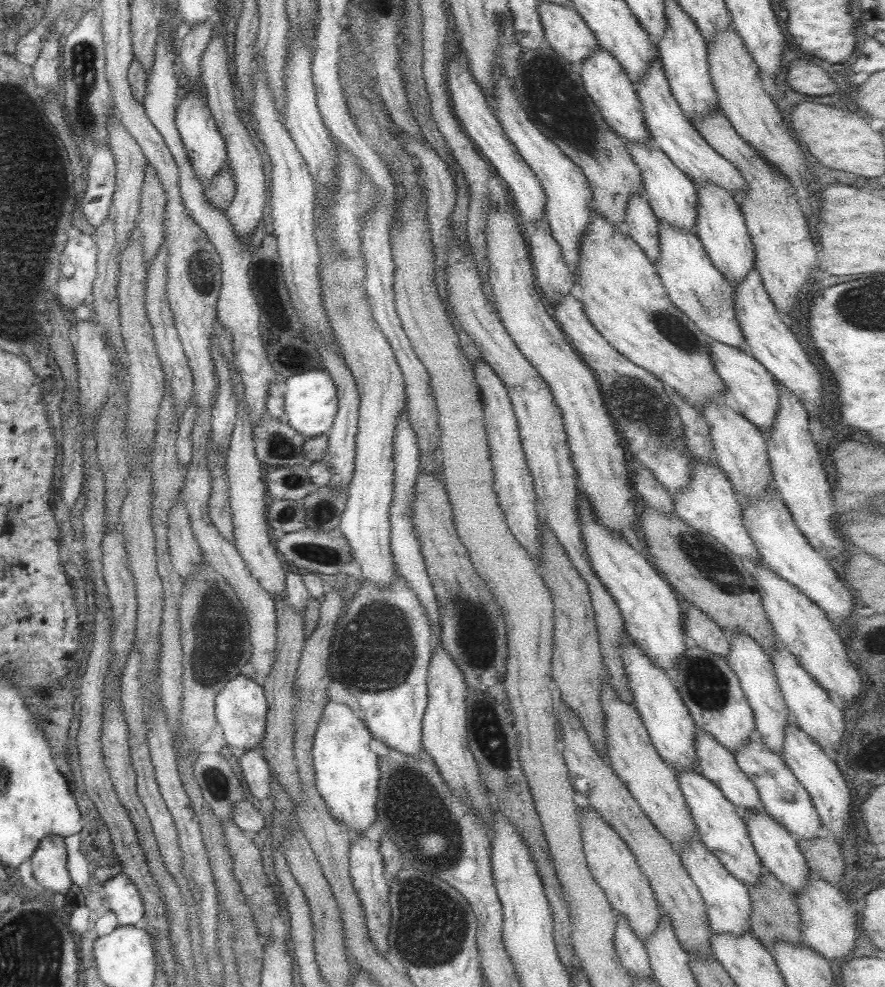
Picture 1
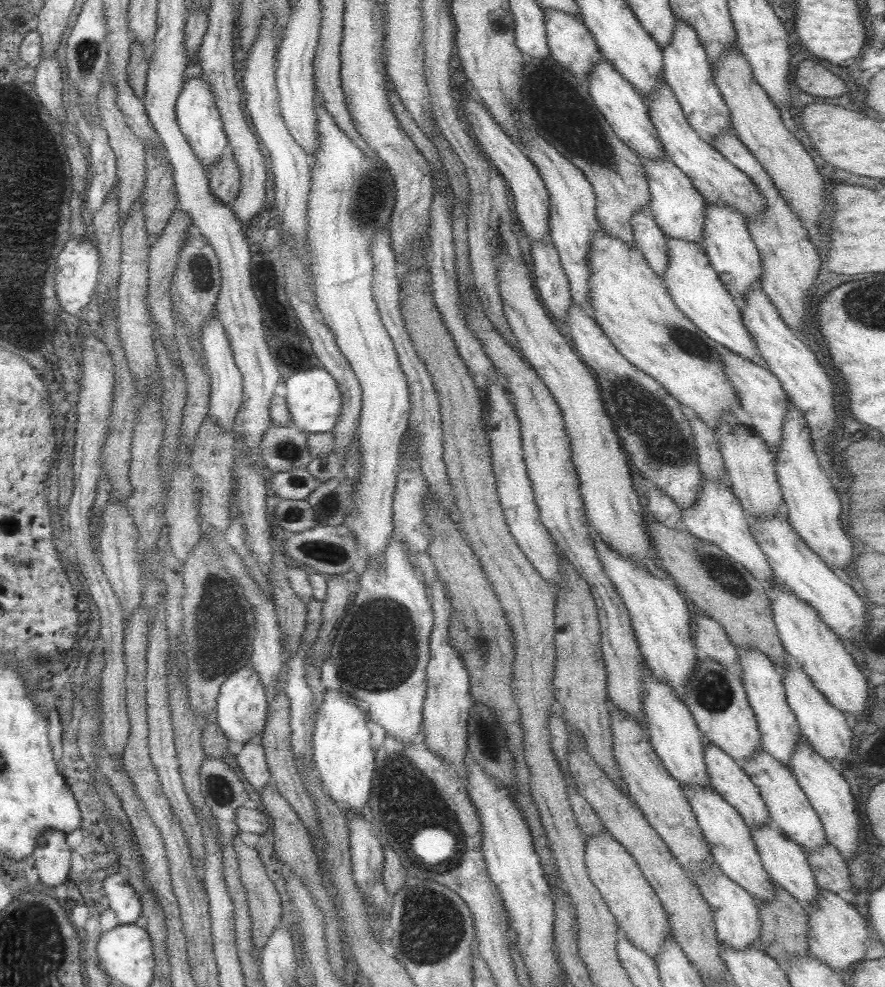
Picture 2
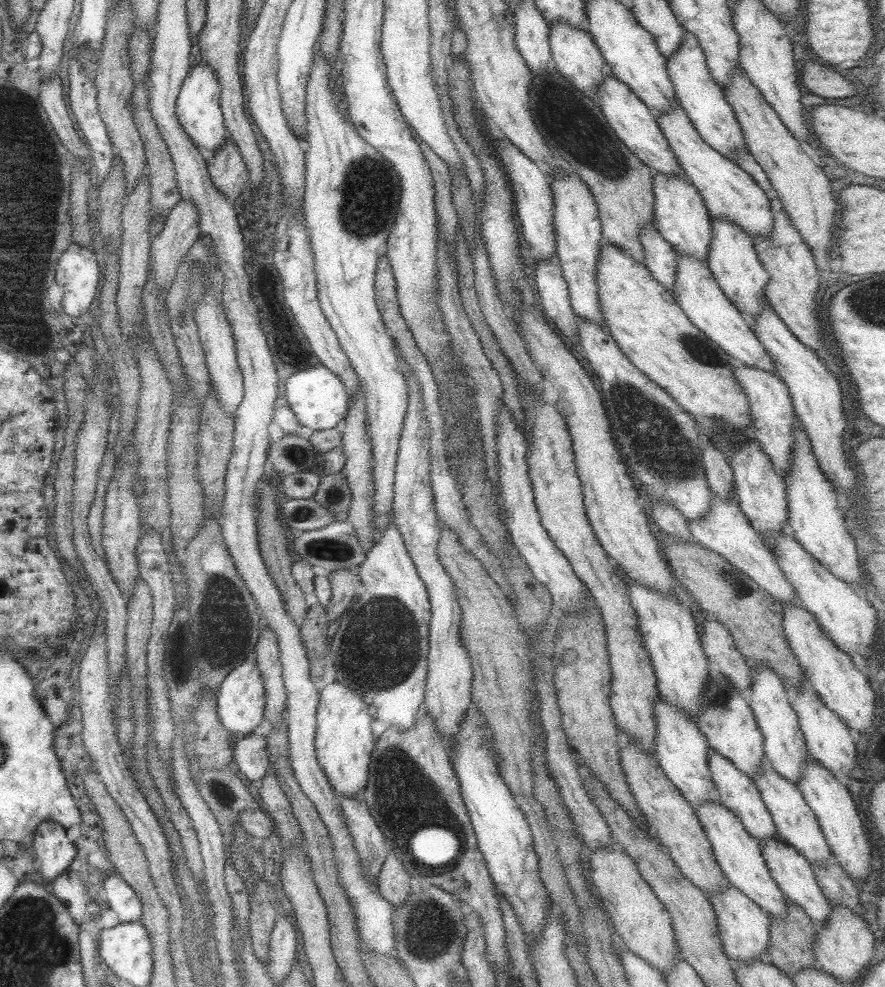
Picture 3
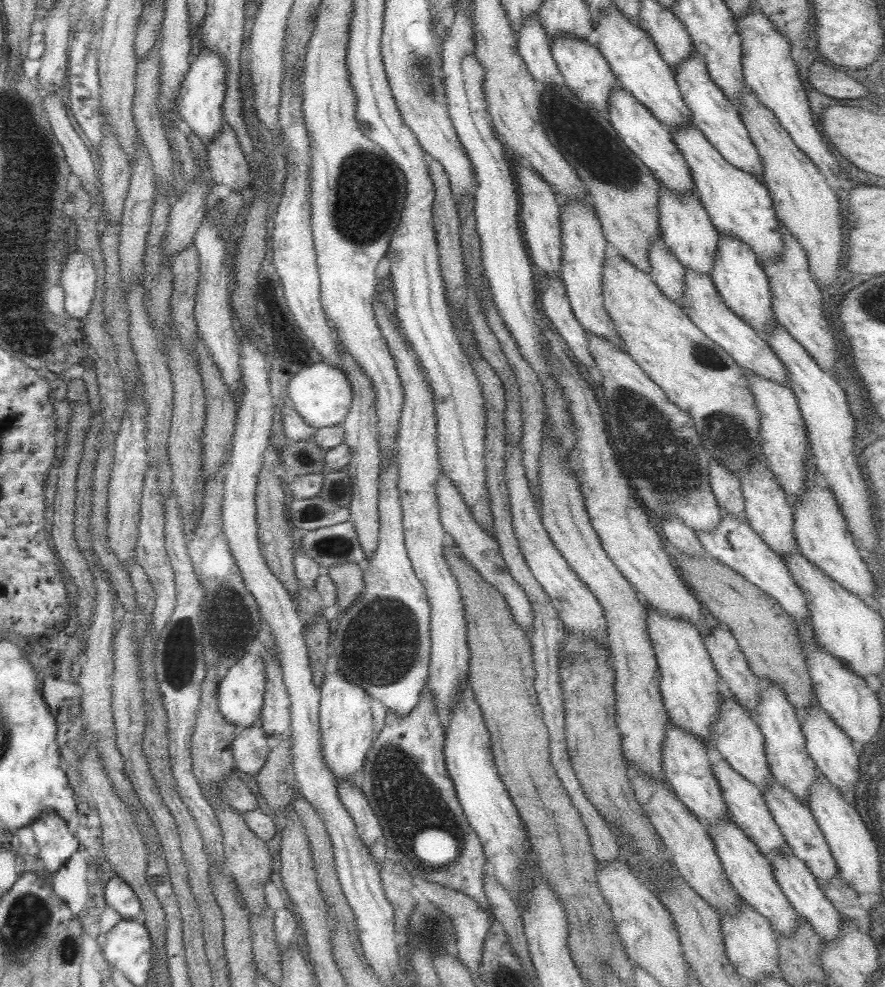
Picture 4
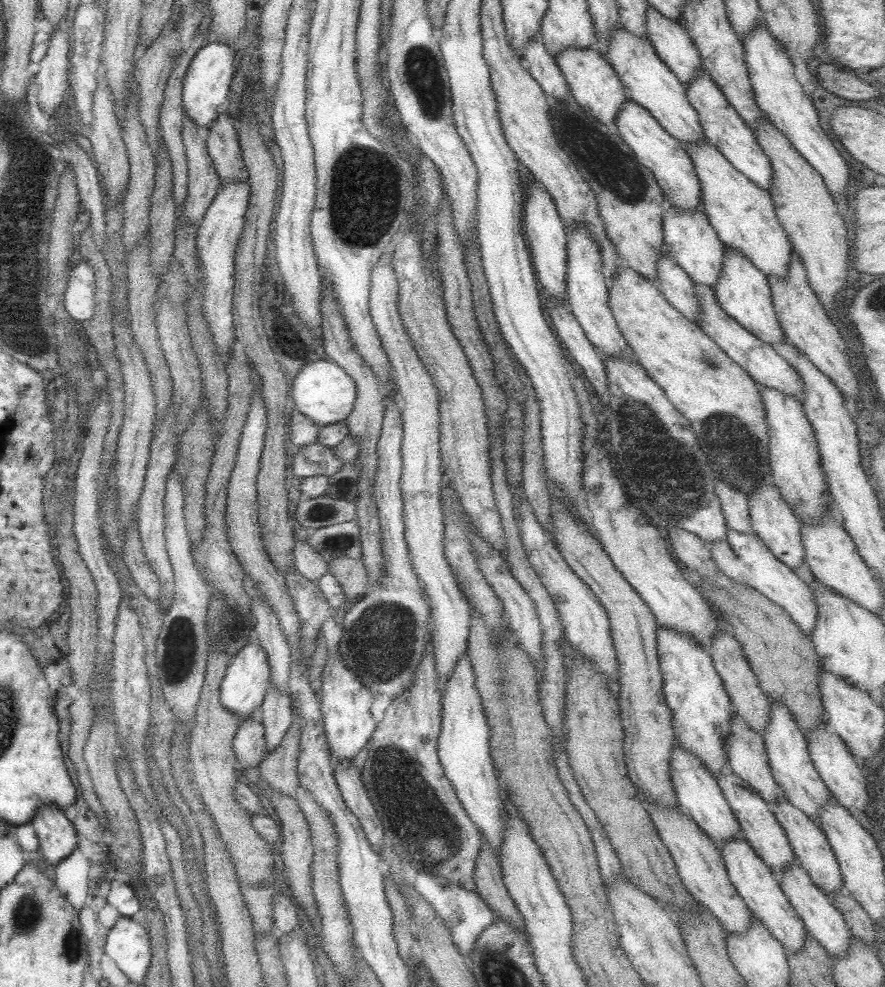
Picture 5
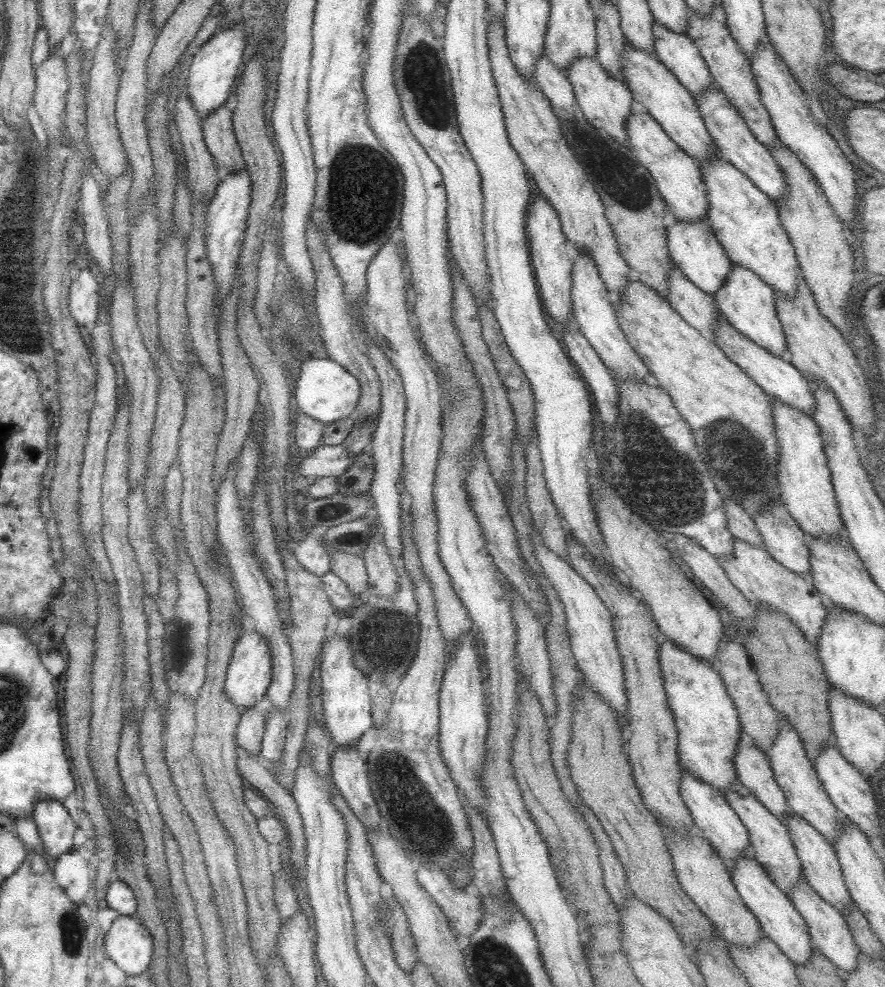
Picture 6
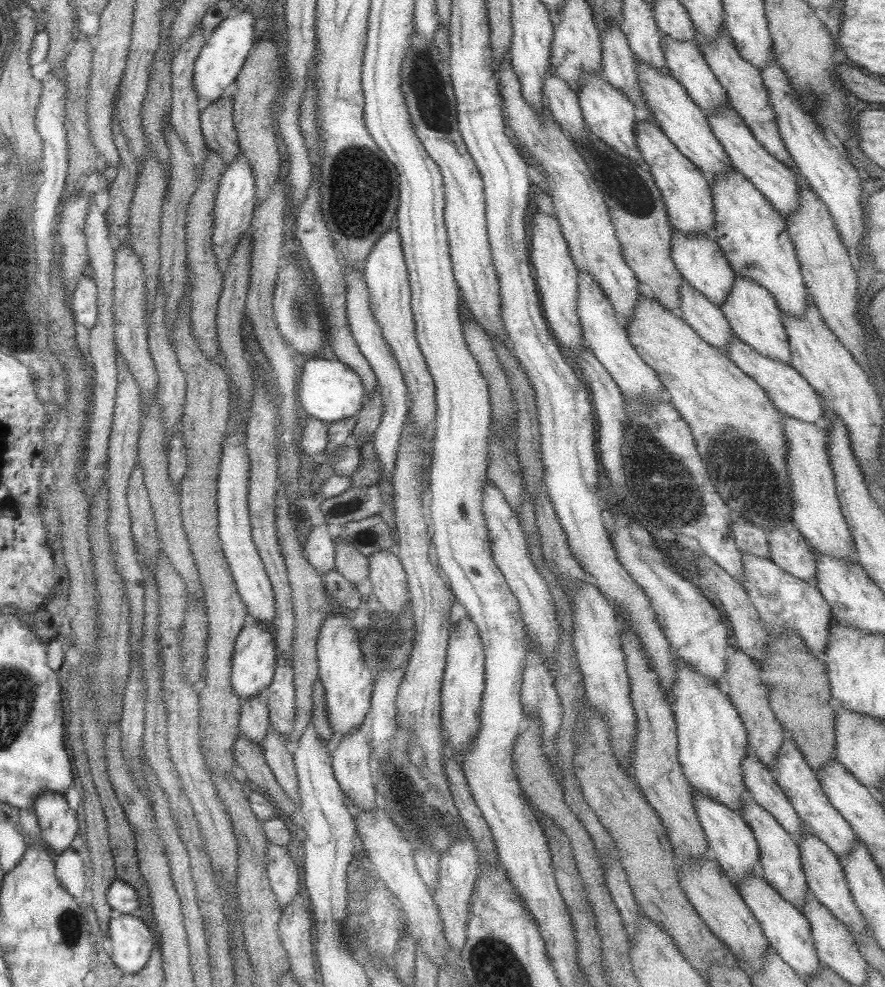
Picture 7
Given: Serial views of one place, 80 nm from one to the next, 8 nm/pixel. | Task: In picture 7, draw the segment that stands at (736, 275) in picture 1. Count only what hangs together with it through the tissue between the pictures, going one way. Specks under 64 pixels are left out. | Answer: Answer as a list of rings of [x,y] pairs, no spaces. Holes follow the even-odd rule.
[[[735,276],[729,292],[720,304],[720,309],[730,326],[730,331],[741,342],[765,358],[788,365],[790,352],[787,335],[781,322],[781,312],[768,290],[748,278]]]

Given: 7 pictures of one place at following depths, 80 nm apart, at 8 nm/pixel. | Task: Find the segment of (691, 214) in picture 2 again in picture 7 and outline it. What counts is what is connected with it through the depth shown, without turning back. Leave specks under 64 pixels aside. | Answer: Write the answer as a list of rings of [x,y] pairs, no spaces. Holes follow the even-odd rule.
[[[672,229],[670,257],[683,281],[700,292],[709,302],[720,306],[731,288],[735,274],[711,235],[686,235]]]

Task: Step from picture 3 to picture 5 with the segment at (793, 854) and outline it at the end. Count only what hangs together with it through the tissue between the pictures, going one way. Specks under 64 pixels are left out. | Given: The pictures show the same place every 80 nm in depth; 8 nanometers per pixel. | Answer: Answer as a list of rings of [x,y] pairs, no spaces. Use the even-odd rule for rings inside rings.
[[[794,860],[784,868],[780,878],[780,888],[789,902],[793,911],[801,918],[805,933],[813,937],[819,943],[832,960],[841,960],[846,951],[849,938],[851,938],[847,926],[844,924],[841,914],[831,905],[828,896],[814,886],[812,880],[807,876],[804,868],[800,867]]]

